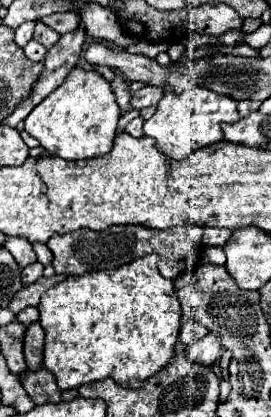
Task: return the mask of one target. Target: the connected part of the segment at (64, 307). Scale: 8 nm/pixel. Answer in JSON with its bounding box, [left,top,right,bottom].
[39,253,183,389]

